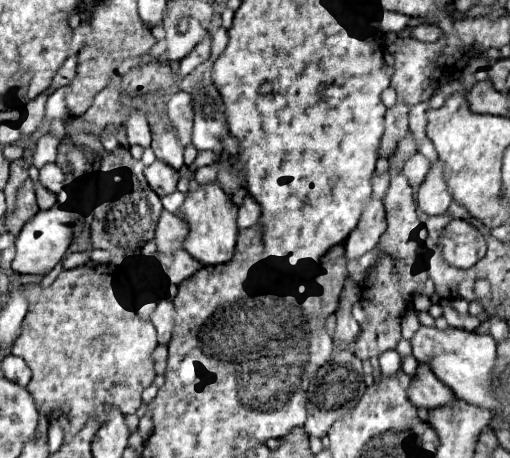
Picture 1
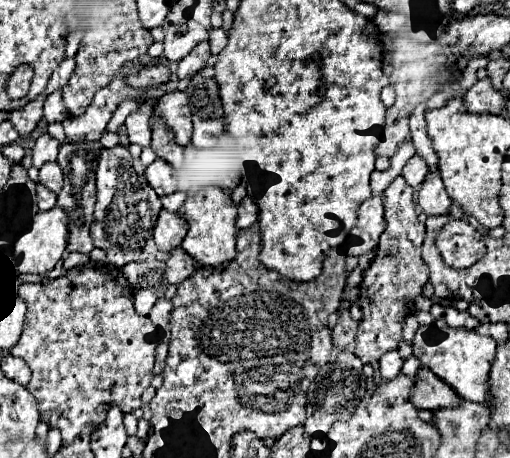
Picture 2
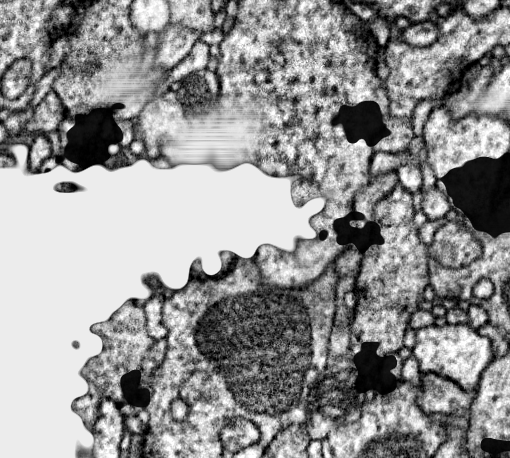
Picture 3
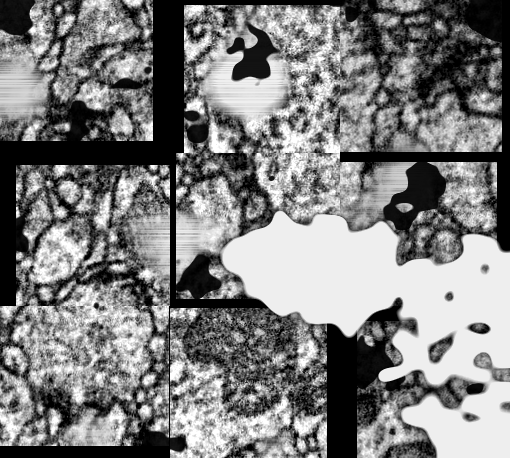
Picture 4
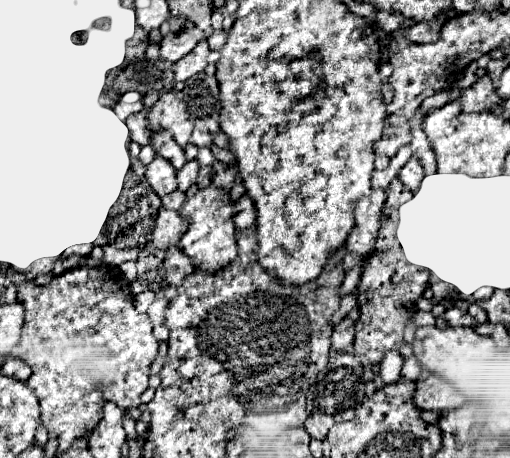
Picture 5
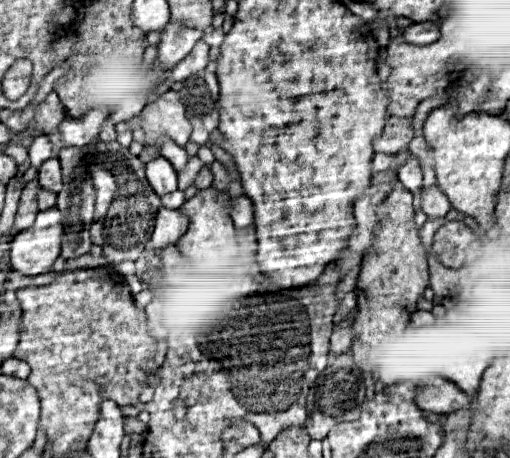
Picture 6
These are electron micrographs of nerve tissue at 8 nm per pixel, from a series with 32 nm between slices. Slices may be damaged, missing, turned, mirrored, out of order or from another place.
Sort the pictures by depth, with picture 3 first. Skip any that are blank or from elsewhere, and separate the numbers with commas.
3, 6, 5, 2, 1, 4

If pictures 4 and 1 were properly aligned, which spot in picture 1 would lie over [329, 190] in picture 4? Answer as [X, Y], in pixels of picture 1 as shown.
[324, 197]

